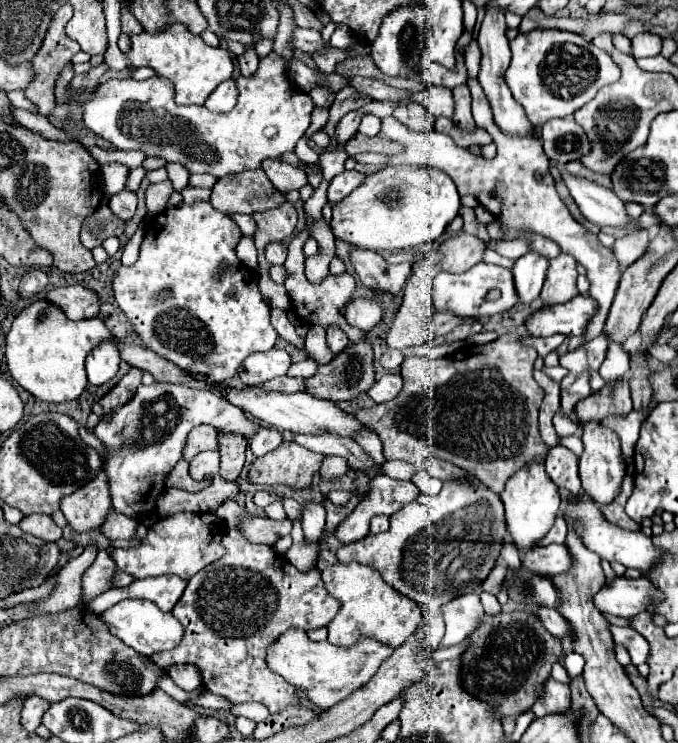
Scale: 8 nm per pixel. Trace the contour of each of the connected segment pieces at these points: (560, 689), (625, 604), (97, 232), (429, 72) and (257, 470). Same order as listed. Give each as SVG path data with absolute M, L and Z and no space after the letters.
M550 678L548 684L546 684L546 694L536 700L532 710L538 718L542 718L546 714L566 714L566 712L570 712L570 688L566 684L554 682Z
M614 578L594 594L592 602L602 614L614 614L632 618L638 612L646 610L650 598L658 598L660 594L654 586L646 580L628 580L628 578Z
M100 206L94 214L90 214L84 220L80 240L84 248L92 250L100 246L108 236L122 236L122 232L124 232L124 224L112 214L108 206Z
M457 46L455 49L458 49L458 63L455 70L449 70L437 63L430 64L419 73L422 85L425 87L444 86L452 90L456 86L466 84L468 78L464 57Z
M282 442L274 452L256 458L248 478L256 484L290 484L294 488L306 488L312 482L312 474L320 470L324 456L302 448L296 442Z

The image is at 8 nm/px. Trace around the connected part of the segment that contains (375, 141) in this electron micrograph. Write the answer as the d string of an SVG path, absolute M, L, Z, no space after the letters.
M354 134L346 146L344 146L346 154L348 156L354 156L358 152L388 152L388 154L396 154L402 150L402 146L390 142L390 140L382 140L380 136L374 136L374 138L368 138L364 134Z

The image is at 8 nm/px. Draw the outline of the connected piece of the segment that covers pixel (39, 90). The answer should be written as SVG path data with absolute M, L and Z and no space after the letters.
M62 4L62 6L56 10L54 18L52 18L52 24L50 24L50 28L48 28L48 32L46 32L46 38L44 38L44 42L42 42L42 48L38 50L38 54L36 54L34 60L32 60L34 80L32 80L30 86L24 90L26 98L32 100L32 102L40 108L40 114L44 114L44 116L48 116L48 114L54 110L54 84L56 84L58 76L62 74L64 68L72 66L72 62L70 62L72 56L74 56L76 52L80 52L78 42L70 40L70 38L64 34L64 26L66 26L66 22L68 22L70 18L72 18L72 6L70 6L70 4Z

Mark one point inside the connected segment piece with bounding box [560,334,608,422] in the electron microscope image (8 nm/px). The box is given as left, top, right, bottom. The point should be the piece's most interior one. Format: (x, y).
(587, 359)

